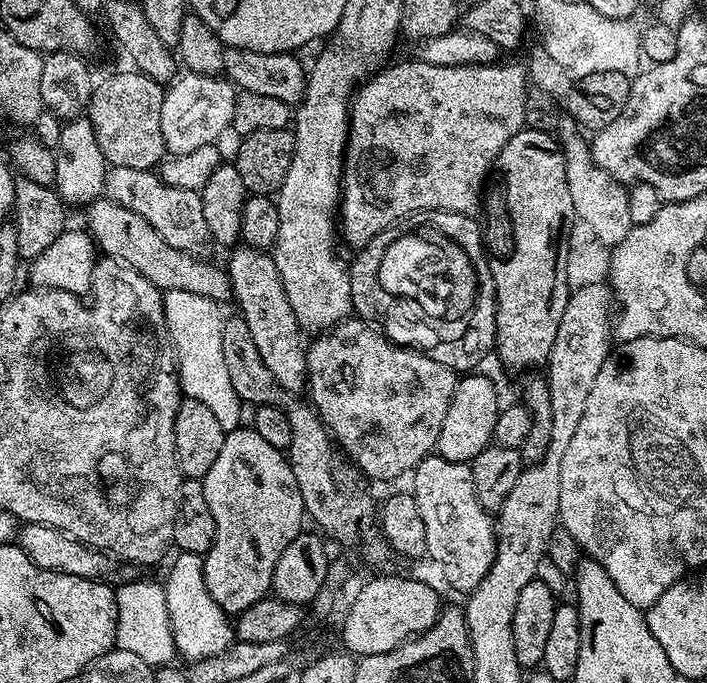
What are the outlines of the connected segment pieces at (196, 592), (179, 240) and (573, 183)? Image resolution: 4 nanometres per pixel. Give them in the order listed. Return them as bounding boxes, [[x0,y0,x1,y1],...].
[[162,552,234,662],[104,166,210,254],[556,118,634,248]]

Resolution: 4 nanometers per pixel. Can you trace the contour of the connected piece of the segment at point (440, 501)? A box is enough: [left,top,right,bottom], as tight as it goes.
[410,454,497,594]

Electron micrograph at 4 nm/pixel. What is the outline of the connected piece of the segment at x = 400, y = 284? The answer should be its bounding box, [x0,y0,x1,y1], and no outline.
[376,230,478,321]

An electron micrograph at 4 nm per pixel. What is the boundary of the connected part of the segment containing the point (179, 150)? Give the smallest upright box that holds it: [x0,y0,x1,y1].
[162,71,237,156]

